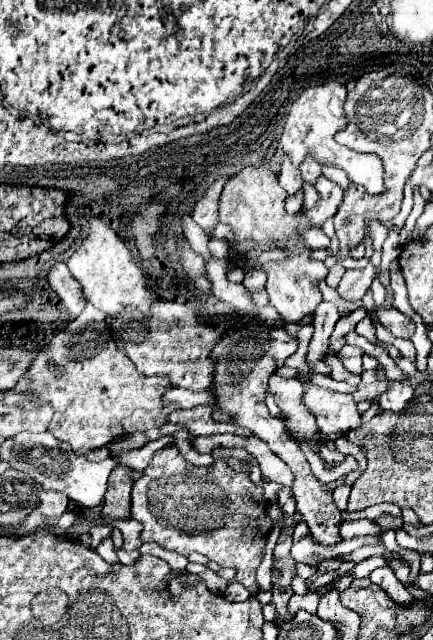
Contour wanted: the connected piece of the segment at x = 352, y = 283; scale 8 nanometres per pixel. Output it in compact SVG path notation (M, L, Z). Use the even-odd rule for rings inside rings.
M371 263L365 269L345 271L345 275L343 275L343 279L341 279L339 287L337 287L337 293L343 299L357 301L357 299L361 299L367 293L367 289L371 287L375 277L377 277L377 267L373 267Z

